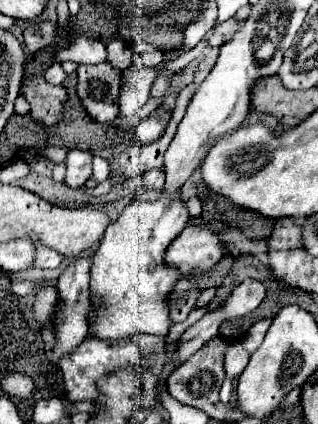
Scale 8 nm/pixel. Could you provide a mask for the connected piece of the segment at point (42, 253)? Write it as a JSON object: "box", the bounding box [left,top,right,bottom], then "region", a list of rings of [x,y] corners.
{"box":[33,240,65,268],"region":[[[33,240],[33,244],[35,244],[35,248],[37,248],[37,258],[35,258],[35,266],[37,266],[37,268],[59,268],[61,262],[65,260],[65,258],[59,256],[59,254],[49,254],[47,246],[39,244],[37,240]]]}

